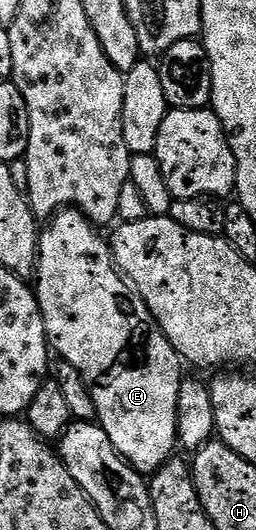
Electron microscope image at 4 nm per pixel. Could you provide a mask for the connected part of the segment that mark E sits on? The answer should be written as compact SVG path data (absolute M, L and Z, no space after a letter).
M74 210L60 211L42 229L39 237L39 266L37 269L37 279L33 284L33 291L39 298L39 309L45 322L47 343L50 351L54 355L56 352L56 357L59 360L69 362L69 366L73 366L73 370L77 370L81 374L83 381L87 383L88 388L91 390L91 397L95 403L97 422L105 430L105 434L109 434L109 442L113 442L113 446L118 450L119 455L136 472L140 474L154 474L158 468L165 466L168 460L172 459L177 452L177 441L179 438L177 434L177 402L179 401L179 391L185 379L185 373L183 373L184 365L181 363L181 357L175 353L175 348L169 342L169 338L161 330L159 323L153 318L149 306L145 306L145 302L141 299L139 293L127 283L126 276L116 268L115 257L111 255L110 243L105 239L105 236L103 240L103 236L99 232L102 231L96 225L92 224L82 212Z

